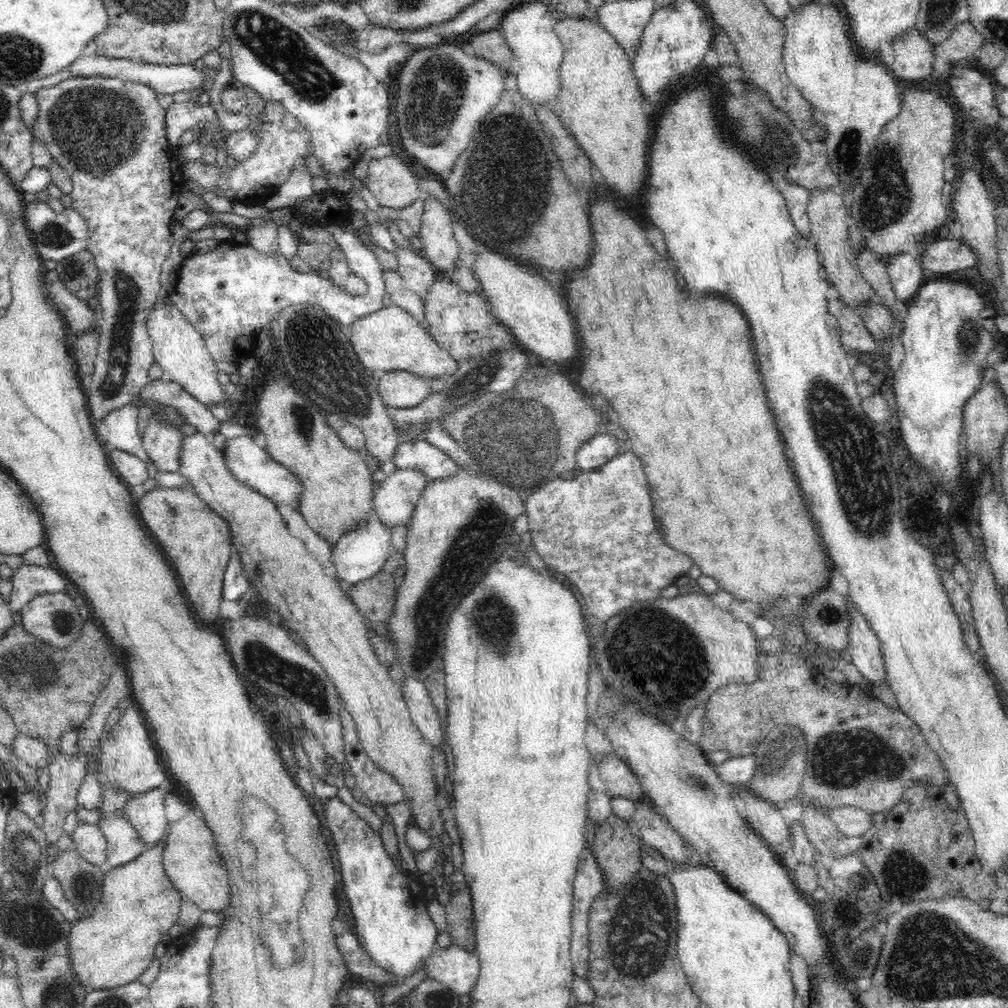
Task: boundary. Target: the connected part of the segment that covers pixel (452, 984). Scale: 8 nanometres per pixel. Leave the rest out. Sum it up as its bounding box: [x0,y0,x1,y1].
[421,943,480,999]

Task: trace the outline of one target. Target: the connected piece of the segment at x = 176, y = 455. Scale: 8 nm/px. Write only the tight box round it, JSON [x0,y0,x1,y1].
[142,418,182,471]

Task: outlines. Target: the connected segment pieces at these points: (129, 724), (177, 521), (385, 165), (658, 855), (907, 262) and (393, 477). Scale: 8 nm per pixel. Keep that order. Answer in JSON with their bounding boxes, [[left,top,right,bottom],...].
[[98,705,169,796],[136,482,234,626],[364,157,424,210],[630,797,690,876],[886,242,926,304],[372,467,427,530]]

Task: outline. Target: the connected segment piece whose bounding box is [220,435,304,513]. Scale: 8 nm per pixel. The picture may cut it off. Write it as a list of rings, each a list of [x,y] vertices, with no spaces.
[[[238,436],[238,438],[230,438],[221,445],[221,451],[227,469],[235,479],[242,484],[248,486],[259,494],[264,495],[272,500],[275,505],[285,505],[295,512],[300,513],[300,495],[302,495],[303,482],[300,482],[299,475],[295,471],[288,470],[287,466],[282,466],[276,462],[266,451],[260,448],[252,441],[251,436]]]

